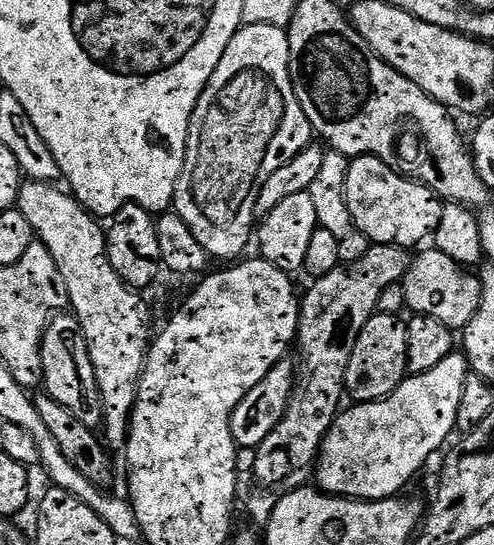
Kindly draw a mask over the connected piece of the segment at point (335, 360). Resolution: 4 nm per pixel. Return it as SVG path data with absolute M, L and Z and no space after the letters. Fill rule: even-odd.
M370 244L367 255L363 255L363 259L355 263L338 265L330 274L316 278L312 282L313 286L306 293L304 290L300 298L301 318L297 328L299 346L301 345L301 365L299 361L293 394L289 397L287 411L283 419L279 419L275 431L271 431L271 435L267 435L267 439L263 439L263 443L255 450L257 462L254 463L253 469L263 480L269 481L272 477L285 477L288 473L297 473L300 469L307 468L309 464L310 468L318 460L321 442L329 434L342 412L341 400L346 400L347 397L345 376L347 363L351 363L351 351L355 351L355 339L359 339L359 331L363 331L363 327L367 327L373 314L378 312L383 291L387 291L387 287L392 285L400 285L406 280L411 269L409 253L408 248L399 245Z

